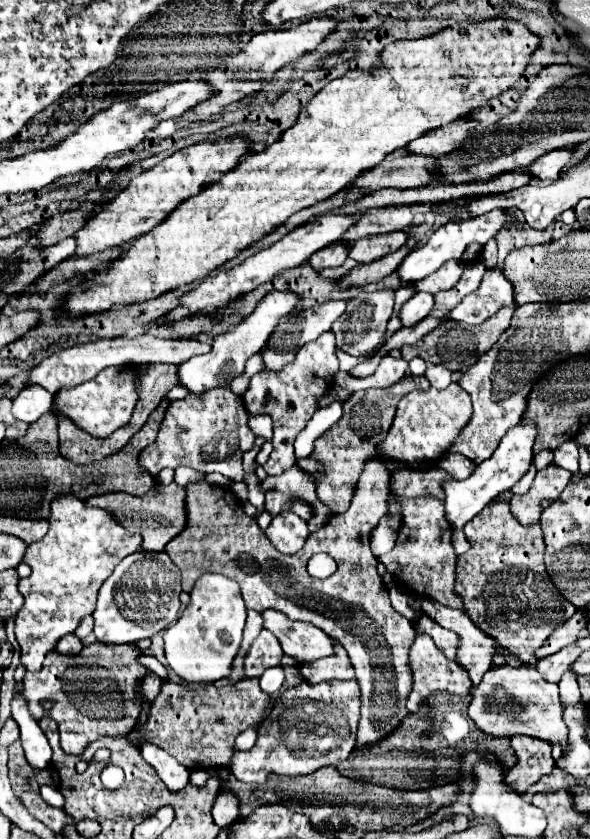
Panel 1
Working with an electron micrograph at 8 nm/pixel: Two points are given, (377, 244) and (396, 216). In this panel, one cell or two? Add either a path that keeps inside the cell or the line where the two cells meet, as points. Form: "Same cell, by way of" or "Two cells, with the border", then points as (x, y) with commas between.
Two cells, with the border (350, 245), (354, 244), (358, 239), (361, 239), (362, 237), (391, 233), (392, 231), (405, 231), (408, 233)

